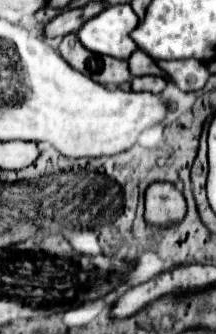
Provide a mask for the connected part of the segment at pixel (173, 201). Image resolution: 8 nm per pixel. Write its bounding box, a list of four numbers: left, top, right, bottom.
[145,182,185,224]

